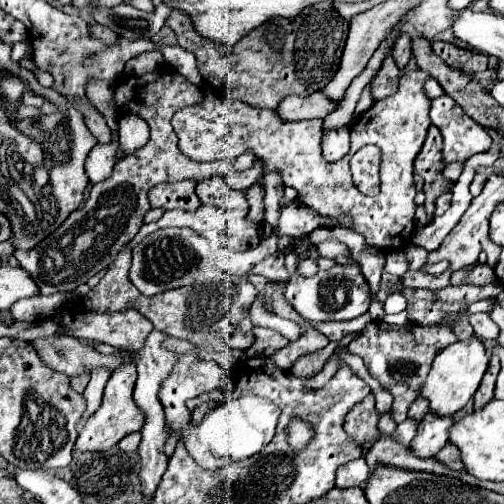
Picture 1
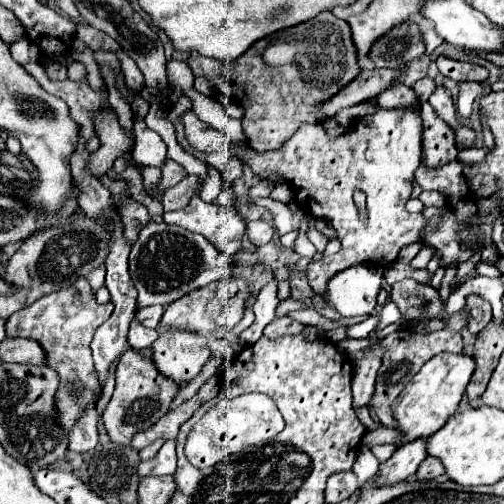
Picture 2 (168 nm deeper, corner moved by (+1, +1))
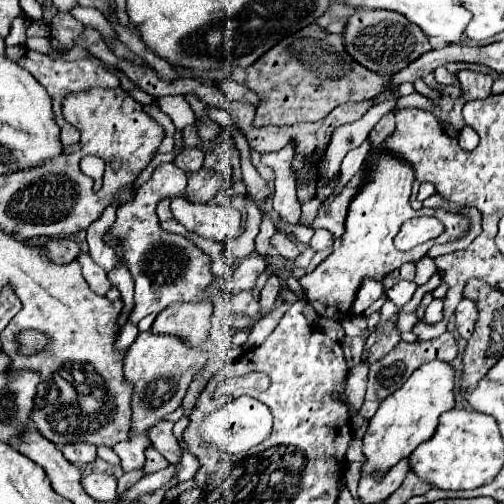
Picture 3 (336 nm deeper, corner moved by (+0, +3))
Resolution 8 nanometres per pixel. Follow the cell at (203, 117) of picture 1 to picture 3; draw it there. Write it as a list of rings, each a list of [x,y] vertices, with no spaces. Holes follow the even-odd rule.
[[[394,113],[384,115],[378,125],[372,129],[370,139],[372,139],[372,149],[368,153],[370,161],[370,175],[366,185],[360,189],[360,193],[352,199],[350,203],[350,213],[346,217],[346,231],[342,235],[342,245],[332,251],[330,257],[326,257],[312,273],[306,273],[300,277],[300,287],[304,289],[308,303],[314,307],[314,311],[326,319],[342,321],[344,317],[350,315],[354,295],[358,287],[362,285],[362,279],[378,279],[382,281],[390,271],[398,269],[404,263],[416,263],[422,259],[432,245],[444,245],[456,239],[462,239],[468,229],[470,229],[470,219],[464,217],[462,213],[452,213],[446,209],[422,208],[422,211],[414,211],[410,207],[410,189],[414,181],[414,169],[404,163],[398,157],[392,157],[390,153],[380,153],[378,145],[384,143],[390,135],[394,133]],[[432,215],[438,218],[444,225],[446,231],[432,239],[426,241],[410,251],[398,251],[394,247],[394,237],[400,231],[404,221],[410,221],[414,217],[426,217]]]

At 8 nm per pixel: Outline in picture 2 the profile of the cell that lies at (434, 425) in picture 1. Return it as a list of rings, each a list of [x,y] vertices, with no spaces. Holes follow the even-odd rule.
[[[419,437],[417,441],[409,441],[397,447],[397,451],[391,455],[389,461],[379,465],[379,483],[397,483],[403,481],[411,475],[417,473],[417,467],[421,465],[421,461],[427,457],[427,445],[429,437]]]

